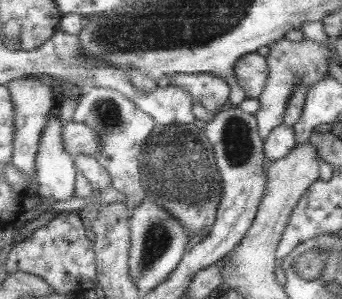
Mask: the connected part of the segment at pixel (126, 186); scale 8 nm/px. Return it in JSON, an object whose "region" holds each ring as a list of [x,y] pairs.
{"region":[[[82,89],[79,94],[78,106],[72,122],[95,127],[102,135],[102,155],[96,157],[101,166],[107,169],[112,177],[112,191],[121,197],[129,208],[130,215],[134,209],[147,199],[147,192],[141,179],[141,161],[143,145],[156,130],[156,122],[123,94],[109,89]]]}

